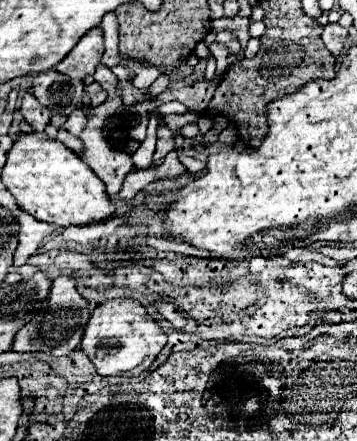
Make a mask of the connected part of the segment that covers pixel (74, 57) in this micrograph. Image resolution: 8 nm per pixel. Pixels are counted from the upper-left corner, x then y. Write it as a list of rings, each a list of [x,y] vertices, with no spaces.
[[[92,28],[88,34],[84,34],[84,38],[72,48],[72,52],[68,54],[68,58],[64,58],[54,70],[60,74],[66,74],[70,78],[78,78],[84,80],[86,76],[94,74],[96,64],[100,62],[100,56],[104,52],[104,44],[102,44],[102,30],[100,28]]]

